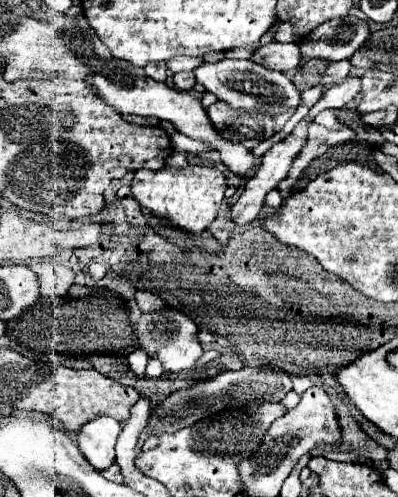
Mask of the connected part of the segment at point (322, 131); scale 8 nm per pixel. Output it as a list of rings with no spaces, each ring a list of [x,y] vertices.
[[[339,120],[339,126],[337,126],[337,128],[325,128],[325,126],[317,124],[317,122],[313,122],[311,128],[309,128],[309,132],[307,132],[307,144],[305,144],[305,148],[303,148],[301,154],[295,158],[295,162],[293,162],[287,178],[277,184],[277,188],[279,188],[281,194],[283,194],[283,198],[289,196],[289,194],[295,190],[295,182],[299,180],[301,172],[309,166],[309,162],[311,162],[313,158],[325,154],[329,146],[349,142],[353,136],[355,136],[355,130],[353,130],[349,124],[341,122],[341,120]]]

